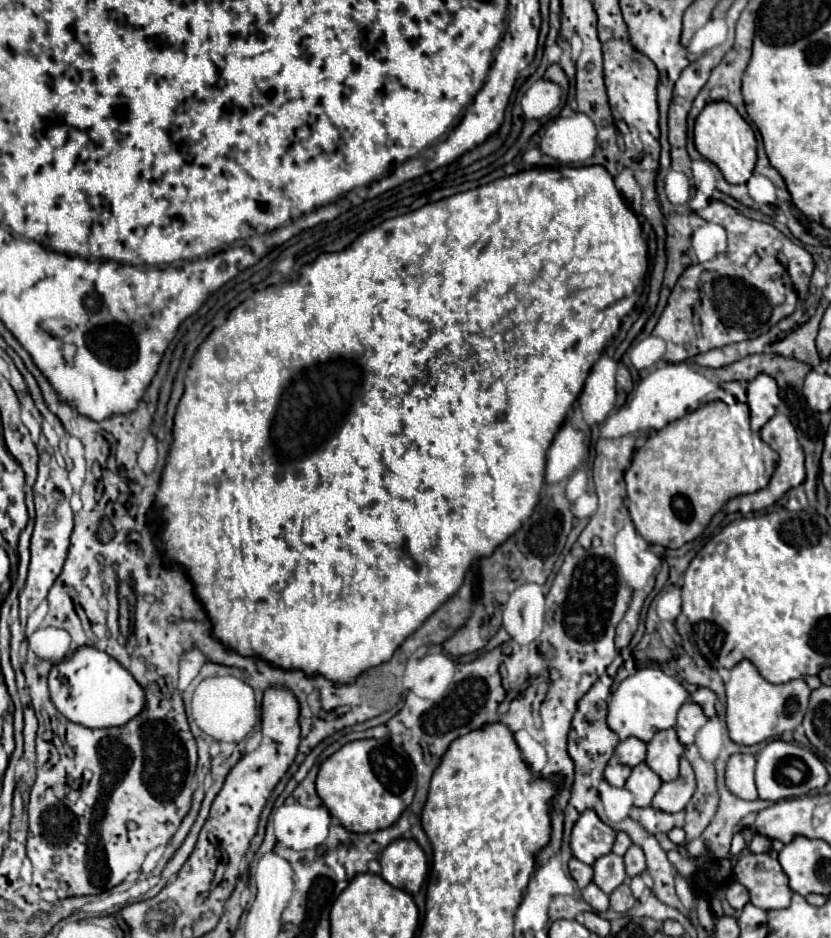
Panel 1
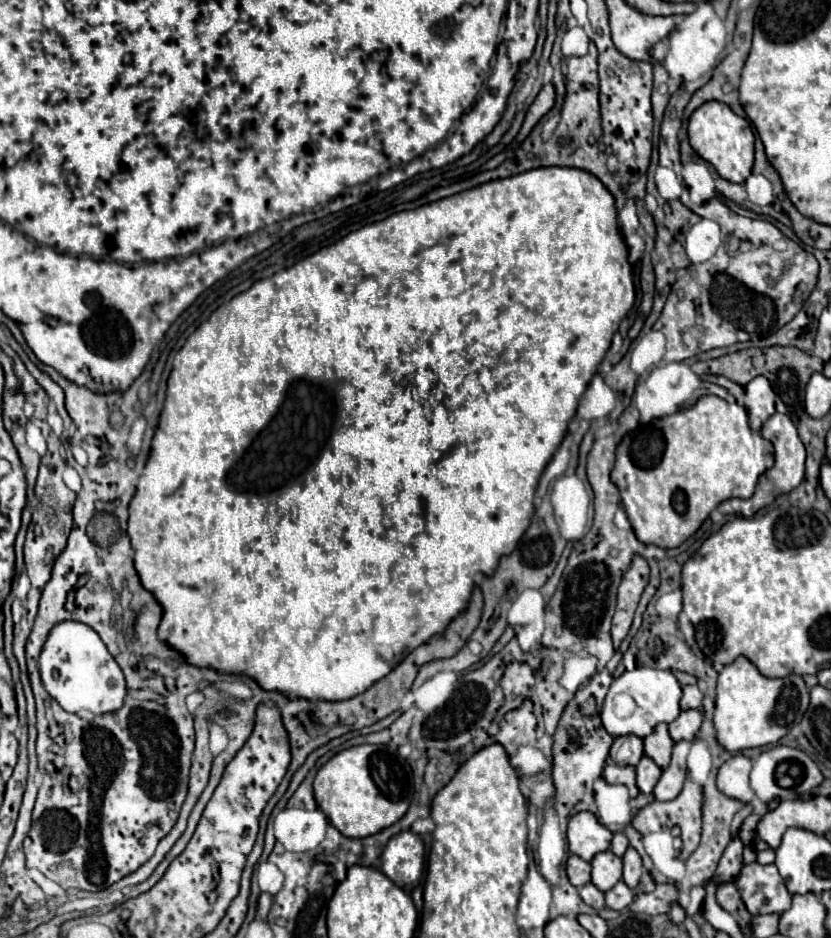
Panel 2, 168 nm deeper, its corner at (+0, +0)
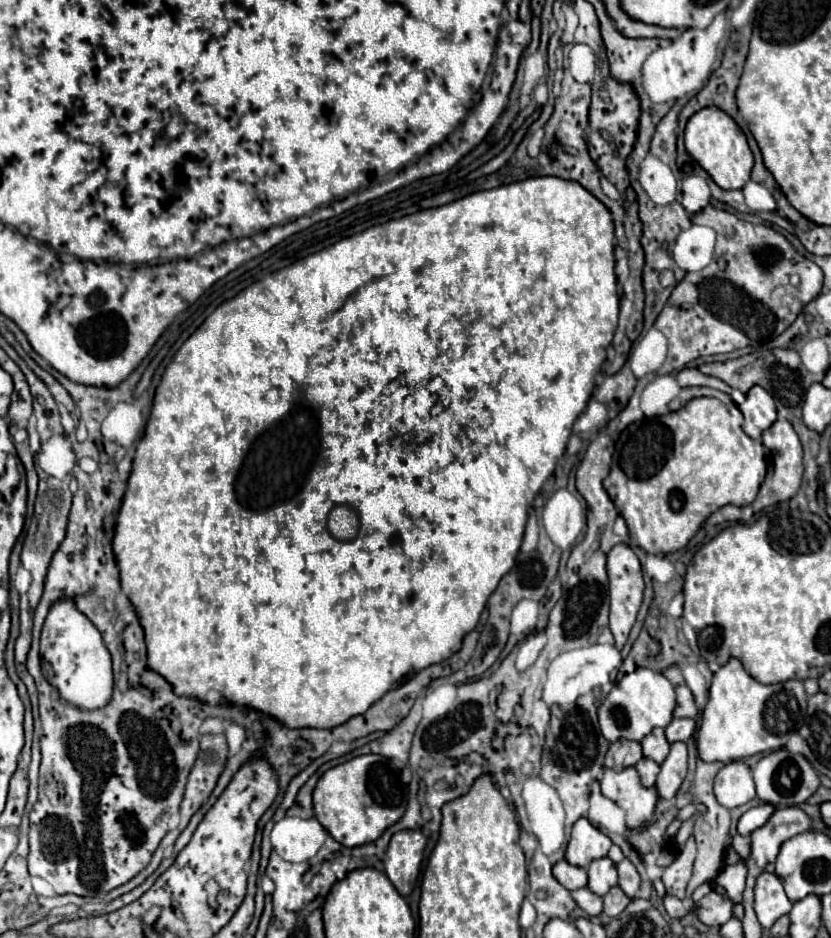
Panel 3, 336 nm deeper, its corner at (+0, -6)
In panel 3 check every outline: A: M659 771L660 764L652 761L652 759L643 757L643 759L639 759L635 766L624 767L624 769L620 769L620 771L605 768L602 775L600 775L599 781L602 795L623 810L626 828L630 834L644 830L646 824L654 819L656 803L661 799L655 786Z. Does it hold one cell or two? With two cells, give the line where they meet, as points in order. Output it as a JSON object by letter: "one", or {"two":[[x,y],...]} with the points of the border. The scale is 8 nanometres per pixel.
{"A":{"two":[[635,766],[634,768],[639,775],[640,781],[645,786],[654,786]]}}

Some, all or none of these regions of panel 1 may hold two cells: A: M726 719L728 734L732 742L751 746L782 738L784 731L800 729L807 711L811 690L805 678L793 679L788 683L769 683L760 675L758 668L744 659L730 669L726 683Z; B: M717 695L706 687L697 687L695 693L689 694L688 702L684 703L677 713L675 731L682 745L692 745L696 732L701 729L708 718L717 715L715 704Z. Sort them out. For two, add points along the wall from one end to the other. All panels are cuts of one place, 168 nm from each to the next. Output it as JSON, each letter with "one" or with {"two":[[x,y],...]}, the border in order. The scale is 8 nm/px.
{"A":"one","B":{"two":[[688,700],[695,702],[708,717]]}}

